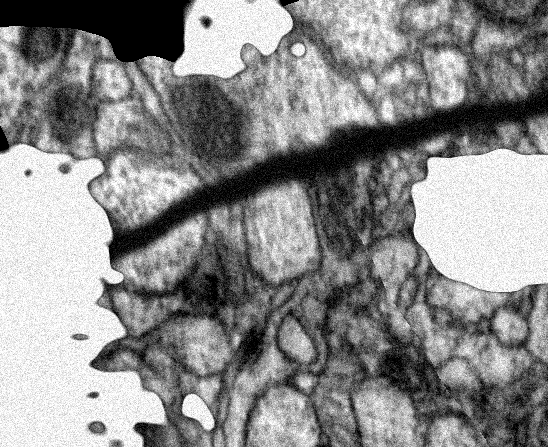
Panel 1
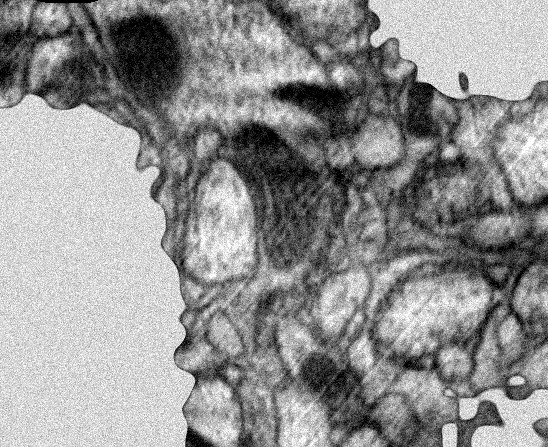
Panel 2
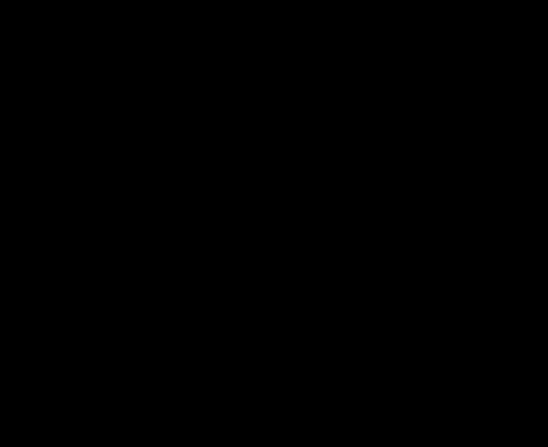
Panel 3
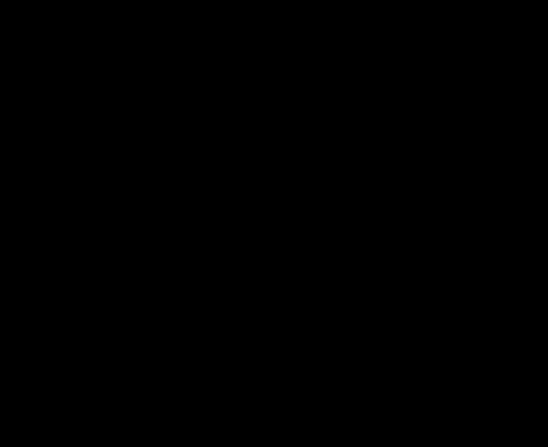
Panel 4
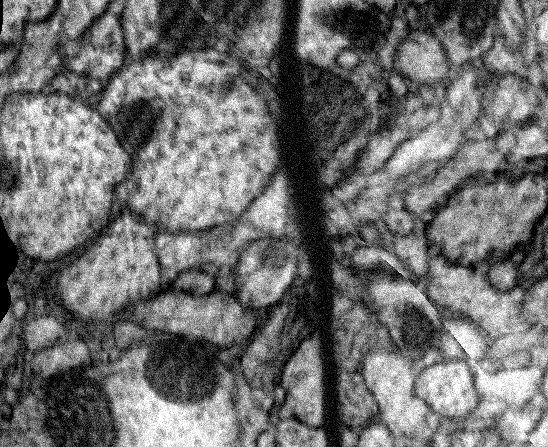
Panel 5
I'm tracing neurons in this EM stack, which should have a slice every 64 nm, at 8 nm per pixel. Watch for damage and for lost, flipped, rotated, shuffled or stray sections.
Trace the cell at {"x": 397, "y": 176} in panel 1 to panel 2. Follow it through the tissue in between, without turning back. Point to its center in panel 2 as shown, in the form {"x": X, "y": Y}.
{"x": 376, "y": 212}

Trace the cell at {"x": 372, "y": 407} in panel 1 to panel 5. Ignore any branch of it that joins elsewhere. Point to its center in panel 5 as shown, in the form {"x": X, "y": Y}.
{"x": 389, "y": 375}

